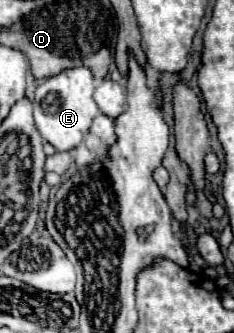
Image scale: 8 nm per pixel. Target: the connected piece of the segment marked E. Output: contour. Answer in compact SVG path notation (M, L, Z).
M85 66L59 72L57 76L51 76L37 86L33 100L35 126L41 132L41 136L49 144L53 144L59 152L69 152L77 148L85 132L91 128L93 118L99 114L99 108L93 100L93 88L95 88L95 78Z

